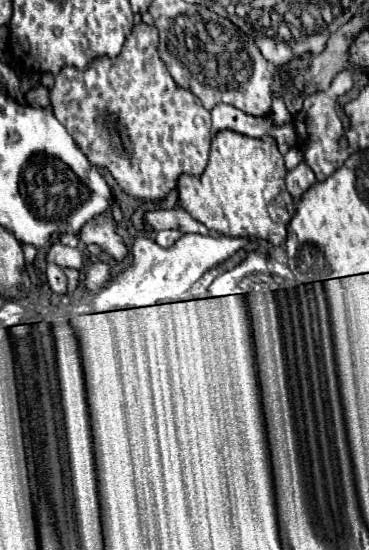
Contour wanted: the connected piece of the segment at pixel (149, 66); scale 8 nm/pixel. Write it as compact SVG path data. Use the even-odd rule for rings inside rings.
M136 25L126 37L122 53L114 59L96 57L86 69L64 67L50 91L56 119L68 129L76 145L96 167L106 167L120 189L136 199L160 201L176 187L180 175L202 175L210 153L210 113L190 91L172 83L158 57L158 31L154 25Z

